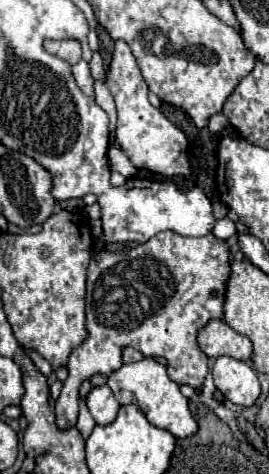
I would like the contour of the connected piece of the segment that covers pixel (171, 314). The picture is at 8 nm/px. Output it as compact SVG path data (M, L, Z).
M160 232L150 238L146 244L138 244L126 252L110 252L100 250L96 258L92 258L88 266L88 284L86 284L86 328L88 338L80 348L70 354L68 370L70 376L64 382L64 388L56 400L56 424L60 430L76 426L78 420L78 386L82 380L94 374L112 374L122 366L122 348L134 346L146 356L166 358L168 376L176 384L190 384L192 388L200 388L208 374L208 358L196 344L198 330L214 318L222 318L224 314L224 292L226 280L230 276L230 248L224 240L216 238L212 232L200 238L180 236L176 232Z

